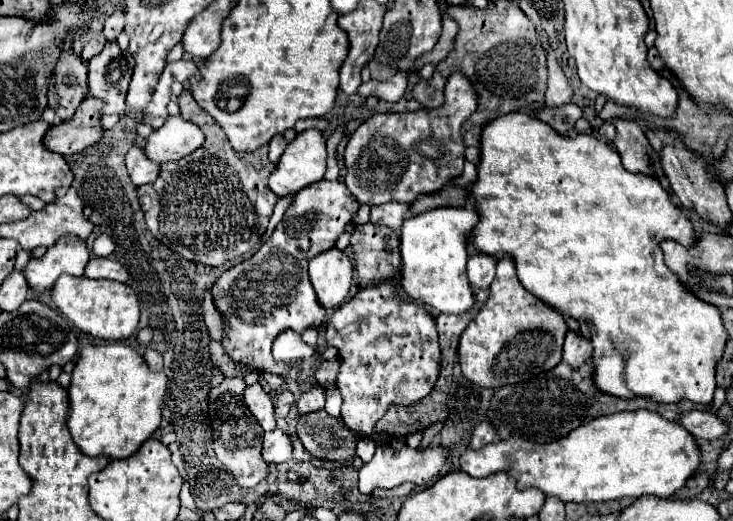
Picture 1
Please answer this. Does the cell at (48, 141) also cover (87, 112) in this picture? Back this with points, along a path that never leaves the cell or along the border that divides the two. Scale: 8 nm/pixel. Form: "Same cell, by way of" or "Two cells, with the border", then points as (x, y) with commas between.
Same cell, by way of (78, 120)

